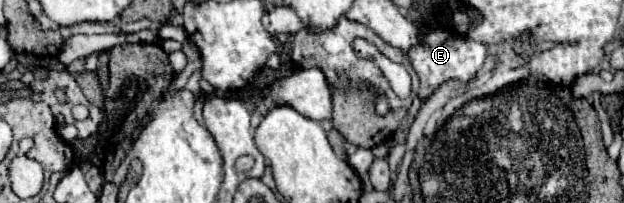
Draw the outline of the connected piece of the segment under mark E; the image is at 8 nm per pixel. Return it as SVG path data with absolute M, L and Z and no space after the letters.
M428 27L428 29L424 29L424 41L408 51L408 59L420 79L418 95L420 95L420 99L428 99L434 93L434 89L448 79L462 79L462 81L472 79L484 65L486 45L460 37L460 35L452 33L450 29Z

